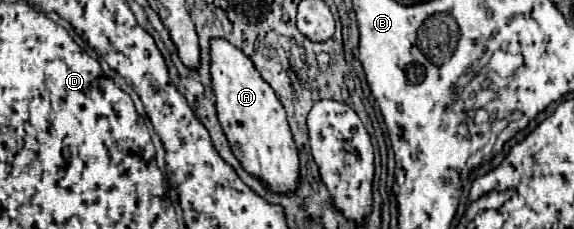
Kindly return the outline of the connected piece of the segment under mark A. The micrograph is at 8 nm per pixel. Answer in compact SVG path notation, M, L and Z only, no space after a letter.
M210 42L210 56L218 120L228 138L232 154L240 160L242 168L262 180L268 190L280 196L294 194L300 186L300 162L290 126L286 122L286 112L278 96L254 70L250 58L246 58L238 48L230 46L230 42Z

